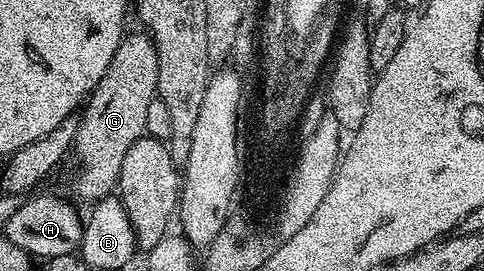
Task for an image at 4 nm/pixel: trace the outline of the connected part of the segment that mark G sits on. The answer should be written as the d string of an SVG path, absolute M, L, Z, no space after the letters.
M144 31L126 32L119 47L115 47L115 55L111 55L111 63L107 63L107 71L103 71L103 79L89 94L77 122L72 152L77 153L81 164L81 170L73 177L73 193L78 202L96 203L116 190L127 147L131 147L135 139L146 136L147 107L157 97L158 83L159 55L155 43Z

